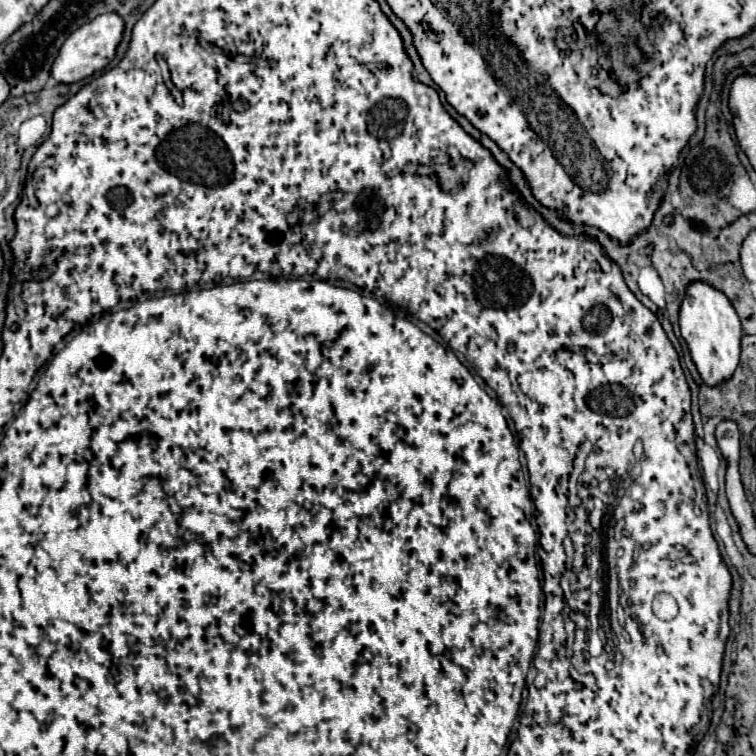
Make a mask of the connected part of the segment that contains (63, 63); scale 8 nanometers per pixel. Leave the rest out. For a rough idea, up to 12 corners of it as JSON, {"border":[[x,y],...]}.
{"border":[[104,13],[62,45],[52,77],[76,83],[116,57],[124,19]]}

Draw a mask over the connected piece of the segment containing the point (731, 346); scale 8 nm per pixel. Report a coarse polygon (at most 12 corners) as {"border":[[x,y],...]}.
{"border":[[692,283],[680,331],[706,385],[740,363],[742,323],[722,291]]}

